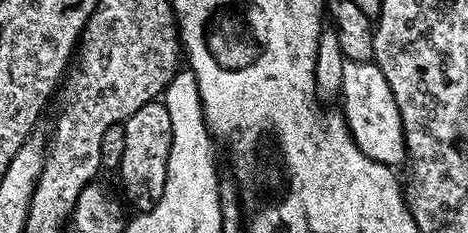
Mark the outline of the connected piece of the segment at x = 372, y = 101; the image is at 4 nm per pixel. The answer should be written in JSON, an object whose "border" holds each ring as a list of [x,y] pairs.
{"border":[[[353,60],[345,64],[342,100],[341,111],[347,119],[351,136],[362,152],[382,164],[392,166],[399,166],[399,163],[407,160],[403,118],[397,108],[397,98],[393,96],[393,90],[385,80],[385,74],[381,74],[375,63]]]}

